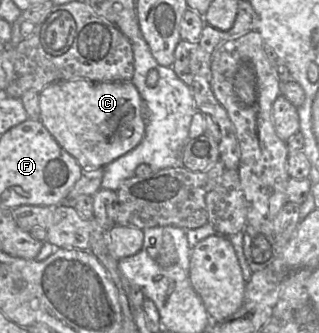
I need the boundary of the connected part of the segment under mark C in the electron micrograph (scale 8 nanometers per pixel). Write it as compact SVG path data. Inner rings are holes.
M72 79L48 85L39 93L40 121L59 143L73 156L82 169L104 168L107 164L134 149L143 139L146 122L141 108L142 99L130 82L91 82Z

